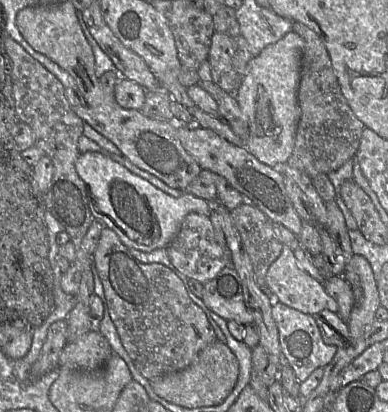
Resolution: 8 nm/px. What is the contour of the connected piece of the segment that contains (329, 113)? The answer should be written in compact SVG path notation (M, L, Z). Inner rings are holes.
M293 21L292 31L298 34L304 41L301 61L301 75L298 88L298 104L300 108L300 119L296 129L295 143L287 164L308 177L313 178L317 174L328 174L342 167L347 161L353 159L365 125L354 115L346 98L341 92L337 76L332 67L328 51L319 36L303 23Z

